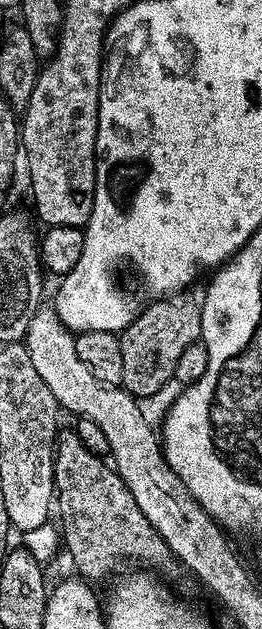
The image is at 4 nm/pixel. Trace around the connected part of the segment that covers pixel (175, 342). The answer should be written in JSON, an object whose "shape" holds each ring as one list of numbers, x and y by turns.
{"shape":[[169,294,157,298,154,304,134,315,132,322,120,333,123,350,123,378,125,391,138,398,153,396,168,380,175,377,175,365,187,346,201,340,201,305,189,294]]}

